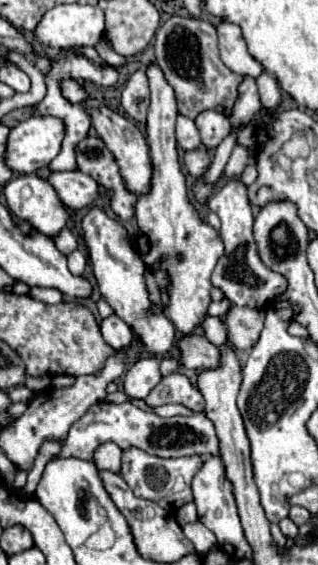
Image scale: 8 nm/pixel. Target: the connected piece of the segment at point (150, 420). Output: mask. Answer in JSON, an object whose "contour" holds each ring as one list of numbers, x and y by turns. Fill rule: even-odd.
{"contour":[[95,403,89,411,73,423,67,440,59,452,59,457,79,457,85,461,93,459,93,451,105,443,115,441,121,449,137,447,149,455,157,457,185,457,185,455,219,455,219,439,215,435,213,423,205,417,205,413,193,415,175,415,175,417,159,417,155,413,141,411,131,403]]}

